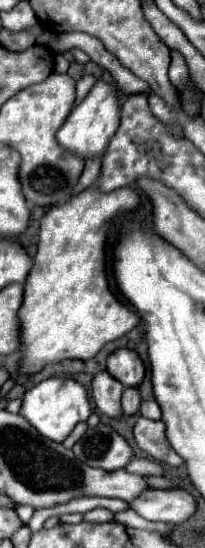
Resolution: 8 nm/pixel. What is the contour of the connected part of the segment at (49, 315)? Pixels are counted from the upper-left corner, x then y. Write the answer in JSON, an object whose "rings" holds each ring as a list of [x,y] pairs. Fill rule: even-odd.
{"rings":[[[96,187],[78,193],[74,199],[60,207],[52,207],[40,221],[40,241],[34,257],[34,267],[24,283],[24,303],[18,311],[20,323],[20,373],[34,375],[50,363],[60,363],[66,359],[92,359],[106,343],[112,343],[126,335],[138,325],[138,315],[122,305],[114,293],[108,289],[108,279],[104,273],[104,243],[108,223],[116,213],[136,209],[140,205],[138,195],[124,187],[112,193],[96,193]]]}

